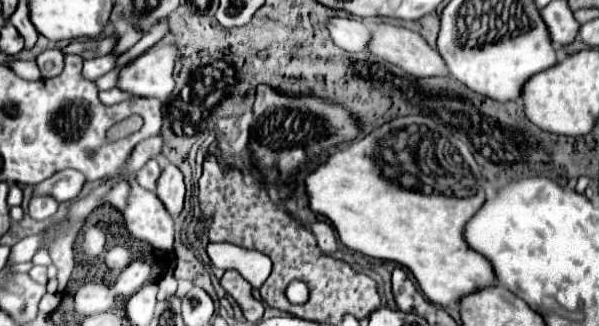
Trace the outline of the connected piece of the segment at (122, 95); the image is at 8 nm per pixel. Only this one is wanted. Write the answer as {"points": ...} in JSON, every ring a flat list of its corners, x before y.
{"points":[[111,88,111,90,105,90,105,92,101,92,99,96,101,96,101,100,103,100,105,104,115,104,115,102,123,102,123,100,131,98,131,94,129,94,129,92,123,92,121,88]]}

